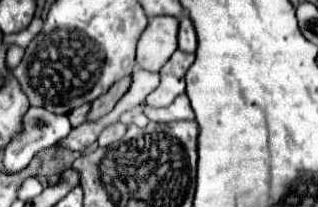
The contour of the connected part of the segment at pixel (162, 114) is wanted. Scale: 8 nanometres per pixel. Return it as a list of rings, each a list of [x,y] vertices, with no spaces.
[[[181,94],[175,98],[175,102],[167,108],[145,108],[145,114],[153,122],[175,122],[175,120],[195,120],[195,114],[191,110],[187,94]]]

